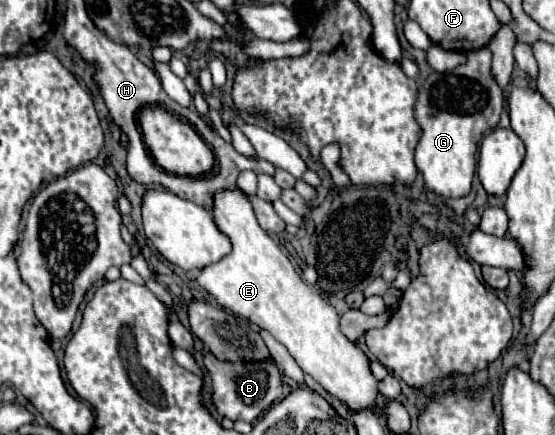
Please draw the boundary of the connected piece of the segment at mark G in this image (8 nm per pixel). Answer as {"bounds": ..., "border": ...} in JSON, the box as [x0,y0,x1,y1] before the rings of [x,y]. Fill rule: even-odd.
{"bounds":[415,47,503,197],"border":[[[487,47],[467,53],[467,61],[447,73],[431,73],[419,91],[415,105],[417,123],[423,129],[415,149],[415,165],[427,189],[445,197],[463,197],[471,191],[475,155],[487,129],[497,127],[503,111],[503,91],[491,75],[491,51]]]}

